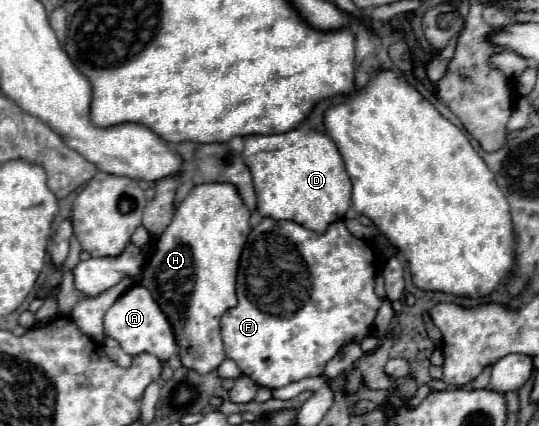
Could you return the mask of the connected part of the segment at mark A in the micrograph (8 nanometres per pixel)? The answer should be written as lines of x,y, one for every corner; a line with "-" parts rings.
133,285
131,289
127,289
123,297
119,297
119,301
115,301
105,313
105,335
119,341
121,349
131,357
147,351
161,361
167,361
177,353
175,335
171,333
167,319
163,317
163,313
159,313
159,305
155,305
151,293
147,293
147,289
143,289
141,285

